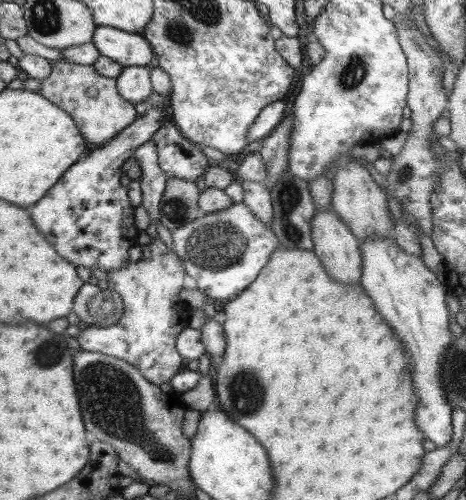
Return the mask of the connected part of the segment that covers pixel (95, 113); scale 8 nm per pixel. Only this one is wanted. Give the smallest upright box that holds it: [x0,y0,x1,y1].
[32,44,138,146]

